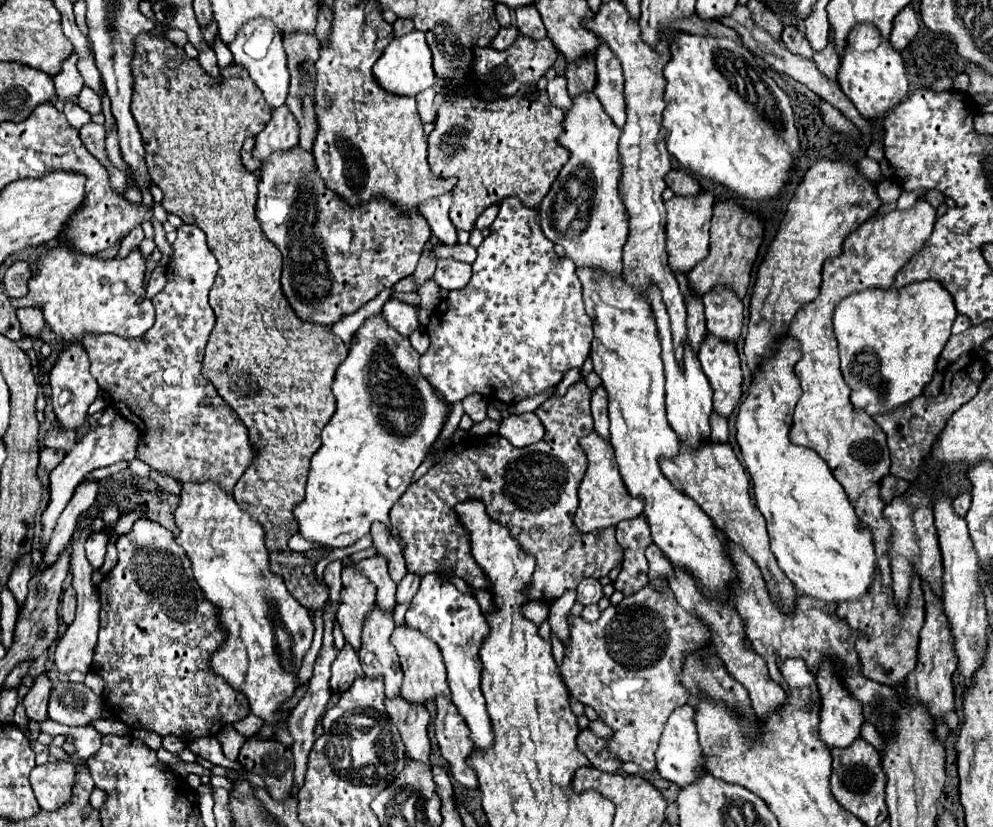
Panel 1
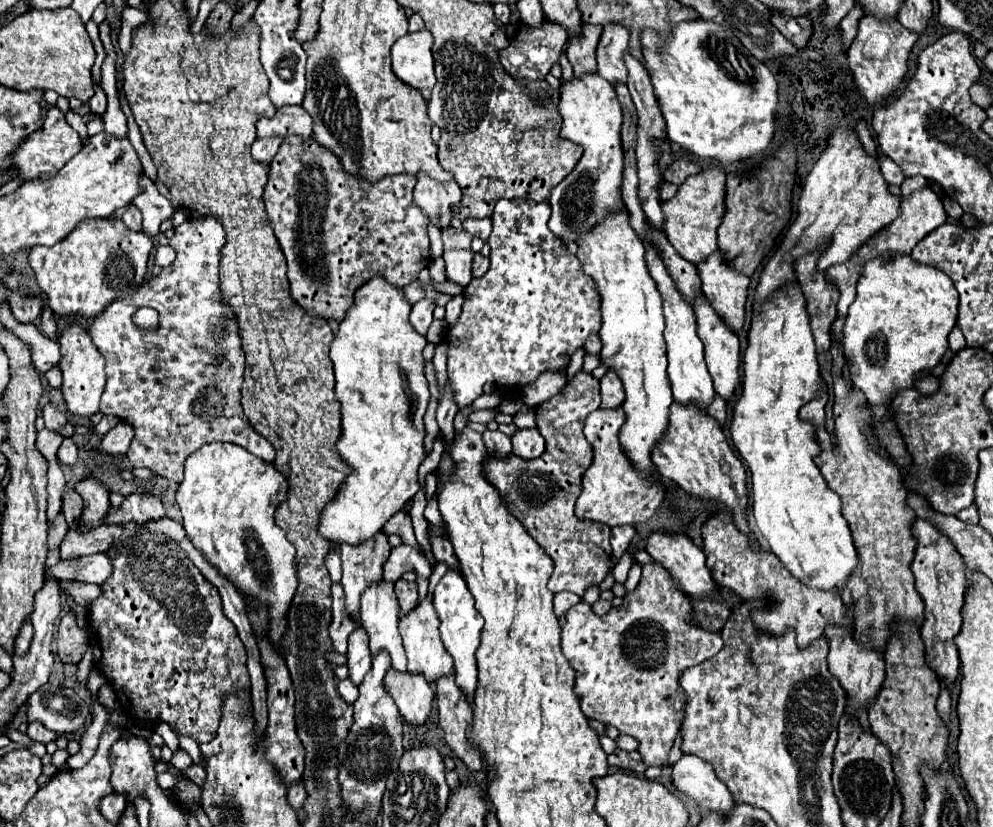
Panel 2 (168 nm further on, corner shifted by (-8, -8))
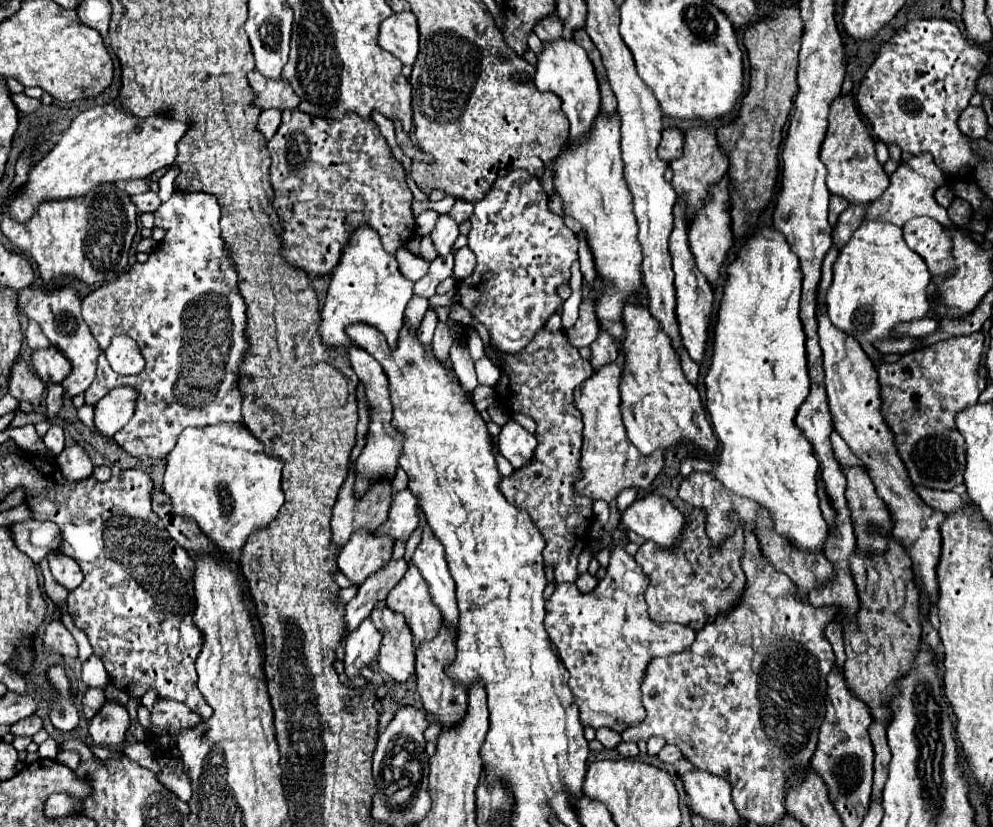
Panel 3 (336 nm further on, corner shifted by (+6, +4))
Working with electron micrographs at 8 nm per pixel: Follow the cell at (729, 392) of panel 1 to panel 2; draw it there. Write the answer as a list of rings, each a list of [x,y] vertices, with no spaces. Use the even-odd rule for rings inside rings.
[[[706,297],[696,301],[696,319],[698,319],[698,337],[704,343],[704,355],[706,355],[706,365],[708,371],[714,379],[714,389],[720,397],[724,397],[726,401],[730,401],[740,385],[740,341],[736,335],[732,335],[732,331],[722,323],[722,319],[712,311],[712,307],[708,305]]]

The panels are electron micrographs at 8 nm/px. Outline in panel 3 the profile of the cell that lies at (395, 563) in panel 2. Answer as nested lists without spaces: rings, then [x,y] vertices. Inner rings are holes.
[[[408,489],[400,491],[394,497],[390,515],[382,527],[378,527],[380,535],[392,535],[394,539],[408,539],[412,531],[418,527],[418,499]]]

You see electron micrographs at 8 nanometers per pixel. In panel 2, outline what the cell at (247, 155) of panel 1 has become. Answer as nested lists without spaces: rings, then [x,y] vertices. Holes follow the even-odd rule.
[[[256,139],[256,141],[252,143],[252,157],[254,157],[258,163],[270,165],[270,161],[274,159],[274,155],[278,153],[280,143],[282,143],[282,139]]]

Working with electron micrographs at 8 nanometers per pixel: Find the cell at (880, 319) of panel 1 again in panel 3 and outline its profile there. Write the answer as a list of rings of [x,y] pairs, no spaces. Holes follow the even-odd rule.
[[[864,219],[850,241],[840,249],[832,271],[834,277],[826,293],[830,321],[856,337],[856,341],[872,343],[880,337],[890,337],[896,323],[922,319],[930,311],[928,267],[924,259],[906,245],[902,229],[892,223]]]

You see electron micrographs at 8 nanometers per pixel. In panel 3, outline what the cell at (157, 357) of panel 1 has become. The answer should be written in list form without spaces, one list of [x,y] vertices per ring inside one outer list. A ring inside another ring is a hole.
[[[174,193],[166,203],[162,203],[158,207],[158,211],[154,213],[156,217],[156,225],[158,227],[164,227],[168,229],[166,231],[166,237],[164,241],[158,243],[158,247],[154,251],[150,251],[148,259],[144,263],[134,263],[126,273],[122,273],[120,277],[116,277],[114,281],[110,283],[104,283],[102,287],[94,289],[92,293],[88,293],[84,299],[82,299],[82,315],[90,327],[90,333],[94,335],[94,339],[98,341],[98,347],[100,347],[100,357],[98,357],[98,371],[96,371],[96,379],[92,381],[92,385],[86,389],[84,397],[86,397],[86,403],[88,405],[96,405],[96,401],[100,401],[110,389],[118,387],[118,385],[132,385],[136,391],[138,391],[138,401],[136,401],[136,411],[134,411],[134,417],[114,435],[114,441],[124,449],[128,451],[130,455],[134,457],[140,457],[140,455],[148,455],[148,457],[160,457],[164,459],[172,449],[174,449],[174,443],[178,439],[178,435],[186,429],[186,427],[204,427],[204,425],[216,425],[216,423],[242,423],[242,415],[240,415],[240,405],[242,405],[242,395],[240,395],[240,389],[238,389],[238,367],[242,363],[242,355],[246,353],[246,303],[242,299],[242,295],[238,295],[238,273],[234,271],[234,261],[230,259],[228,251],[226,251],[226,243],[222,241],[220,237],[220,207],[218,207],[218,201],[214,199],[214,195],[210,193]],[[118,333],[124,333],[128,337],[132,337],[138,347],[140,347],[140,353],[144,355],[146,359],[146,367],[134,375],[134,377],[126,377],[126,375],[118,375],[116,371],[112,371],[112,367],[108,365],[106,361],[106,355],[104,355],[104,349],[110,345],[110,339]]]

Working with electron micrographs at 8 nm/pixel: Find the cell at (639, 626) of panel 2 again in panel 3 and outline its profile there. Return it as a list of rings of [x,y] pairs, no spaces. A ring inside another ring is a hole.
[[[626,543],[612,547],[610,565],[606,569],[606,577],[596,585],[594,591],[582,593],[576,583],[556,583],[554,593],[546,601],[546,631],[554,643],[564,667],[570,673],[570,689],[574,695],[574,703],[580,709],[580,723],[592,729],[610,727],[622,733],[628,727],[634,727],[646,719],[646,709],[642,705],[640,681],[646,671],[646,665],[654,657],[666,657],[684,651],[692,645],[696,633],[694,629],[678,623],[654,623],[648,617],[648,607],[644,601],[646,591],[646,575],[638,567],[632,555],[626,553]]]

